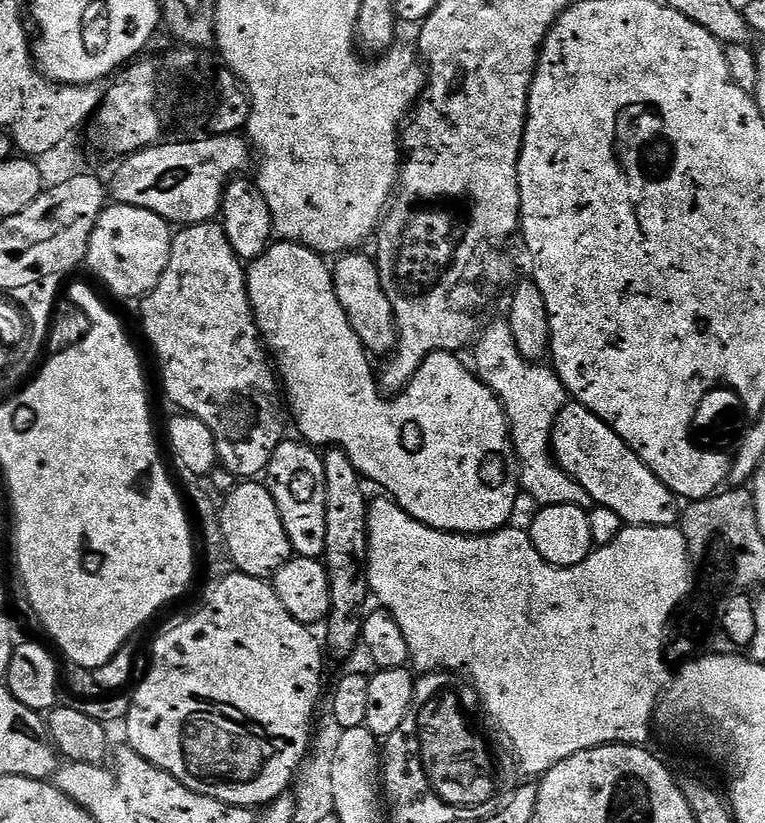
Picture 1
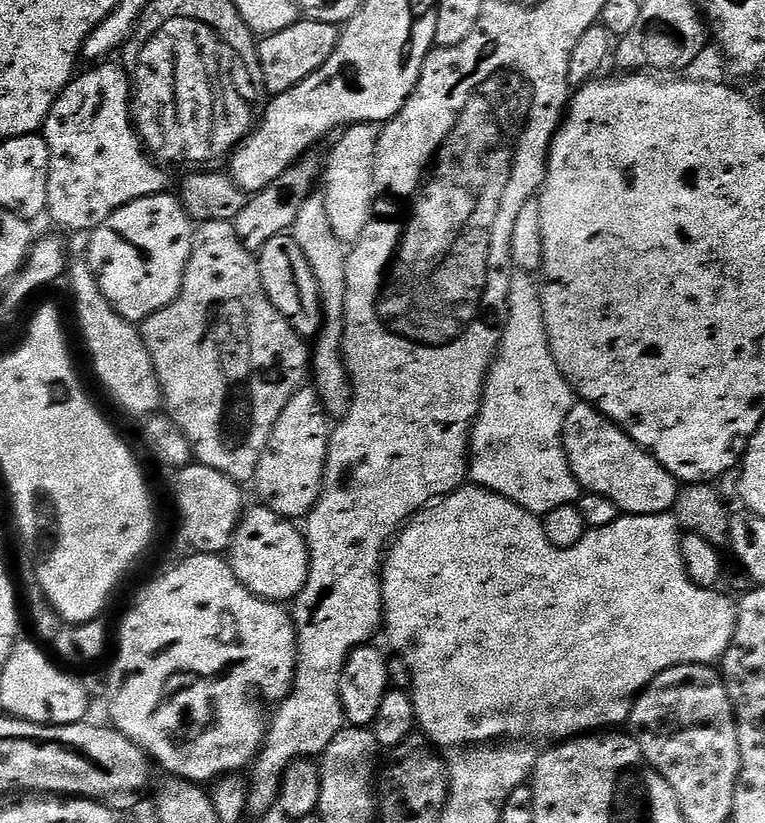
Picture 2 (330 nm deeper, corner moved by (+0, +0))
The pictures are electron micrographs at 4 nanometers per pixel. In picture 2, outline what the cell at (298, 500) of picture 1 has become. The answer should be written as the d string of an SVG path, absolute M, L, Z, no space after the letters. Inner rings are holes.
M305 386L286 402L286 410L278 414L270 442L258 462L254 477L256 492L261 496L263 507L274 510L289 522L303 521L312 513L324 485L324 467L328 457L330 417L324 412L315 387Z

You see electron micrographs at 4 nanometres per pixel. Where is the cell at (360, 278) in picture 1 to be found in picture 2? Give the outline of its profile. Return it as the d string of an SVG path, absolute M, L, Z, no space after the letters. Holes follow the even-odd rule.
M353 124L341 131L339 135L335 137L336 145L333 146L332 149L328 152L328 161L323 161L322 164L322 188L324 184L324 188L322 195L324 197L324 201L326 202L326 214L330 217L330 227L334 229L334 234L338 234L338 238L345 244L346 246L355 245L357 240L362 238L362 234L366 230L366 226L371 222L374 215L374 201L378 196L378 189L376 183L374 182L374 166L376 165L376 137L378 135L377 129L370 124Z

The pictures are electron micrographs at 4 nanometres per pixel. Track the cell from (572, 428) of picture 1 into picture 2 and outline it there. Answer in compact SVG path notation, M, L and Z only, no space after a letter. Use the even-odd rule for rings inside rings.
M583 402L573 403L570 414L566 414L564 423L564 449L570 462L570 470L580 483L584 492L602 494L610 498L620 508L621 513L630 516L645 516L646 514L662 514L672 512L676 506L678 482L657 460L648 453L647 448L638 446L620 429L619 424L609 420L597 408Z

